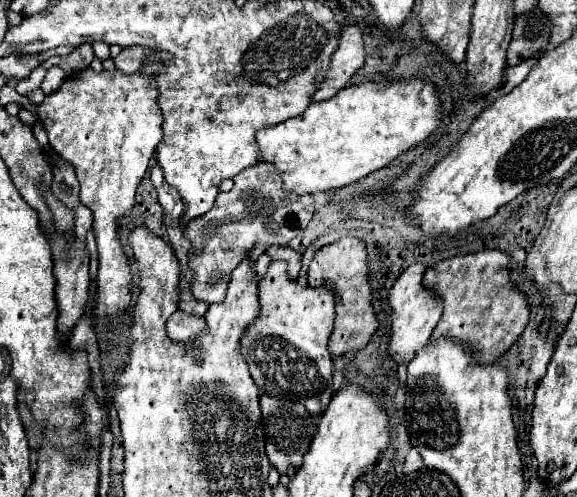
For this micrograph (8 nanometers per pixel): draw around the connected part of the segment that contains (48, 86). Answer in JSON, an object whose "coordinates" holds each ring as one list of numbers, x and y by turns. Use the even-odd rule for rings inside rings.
{"coordinates":[[50,67,47,69,43,83,41,83,41,91,43,91,45,95,49,95,49,93,53,93,55,89,59,89,59,85,61,85,63,81,65,81,65,72,61,71,59,67]]}

